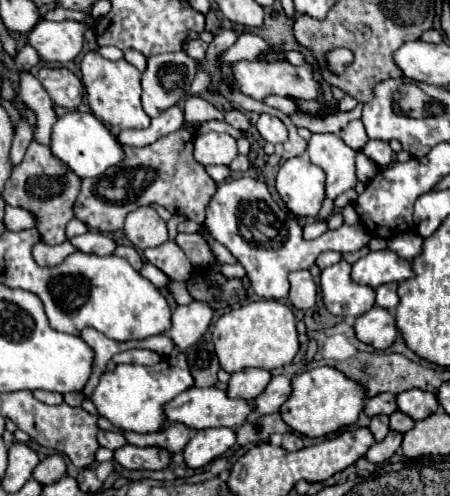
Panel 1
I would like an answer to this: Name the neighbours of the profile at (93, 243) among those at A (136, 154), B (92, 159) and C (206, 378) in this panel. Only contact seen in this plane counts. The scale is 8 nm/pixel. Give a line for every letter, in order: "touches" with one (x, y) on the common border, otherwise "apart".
A: touches (100, 231)
B: apart
C: apart

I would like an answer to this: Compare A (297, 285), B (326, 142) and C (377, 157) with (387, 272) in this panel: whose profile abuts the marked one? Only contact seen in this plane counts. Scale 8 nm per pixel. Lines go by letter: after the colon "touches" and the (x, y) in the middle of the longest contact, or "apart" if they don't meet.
A: apart
B: apart
C: apart

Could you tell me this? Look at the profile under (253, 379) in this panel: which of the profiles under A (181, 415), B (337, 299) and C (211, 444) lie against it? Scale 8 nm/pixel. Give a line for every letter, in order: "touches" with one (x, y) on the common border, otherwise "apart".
A: touches (236, 398)
B: apart
C: apart

